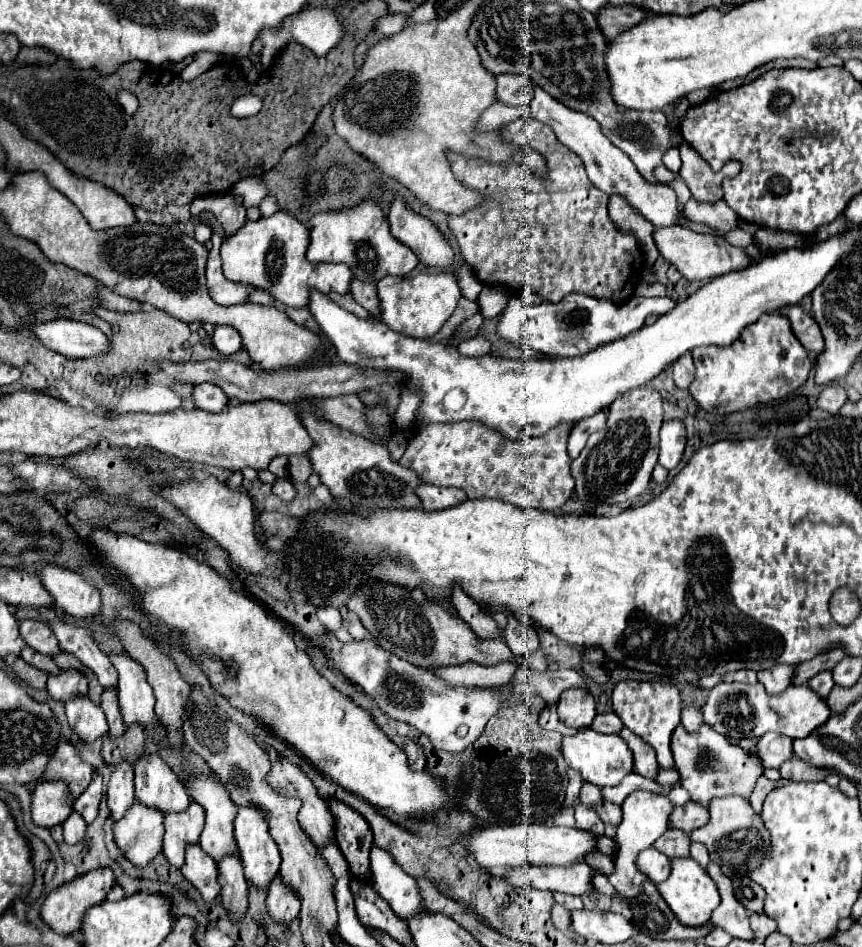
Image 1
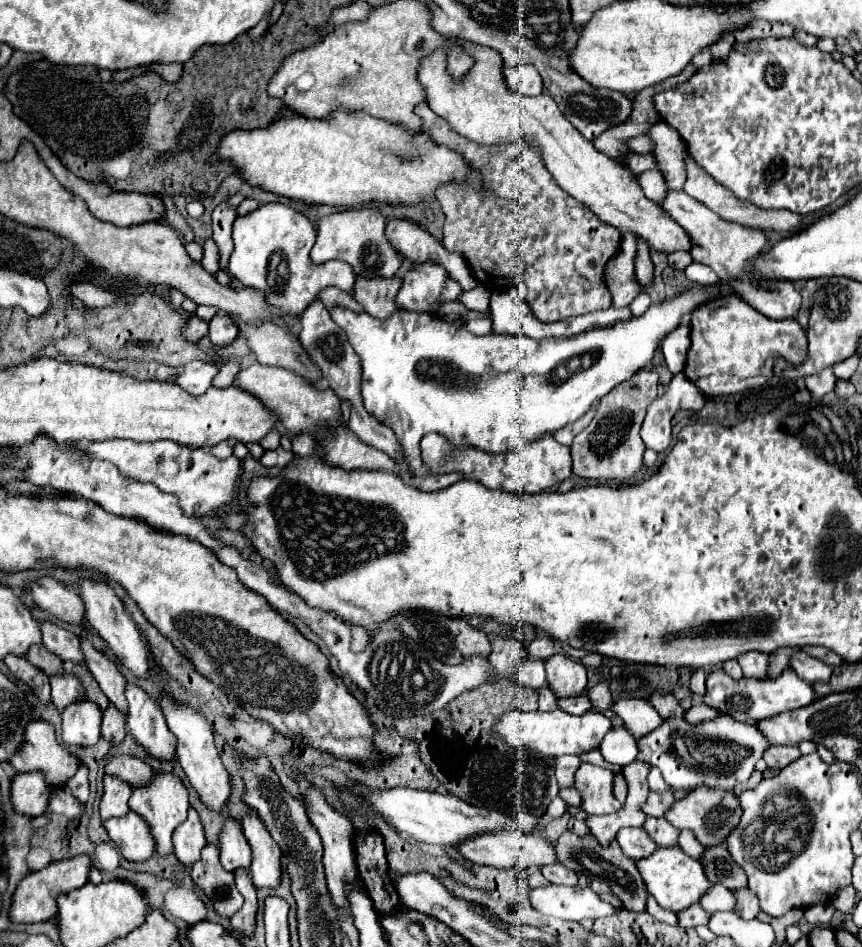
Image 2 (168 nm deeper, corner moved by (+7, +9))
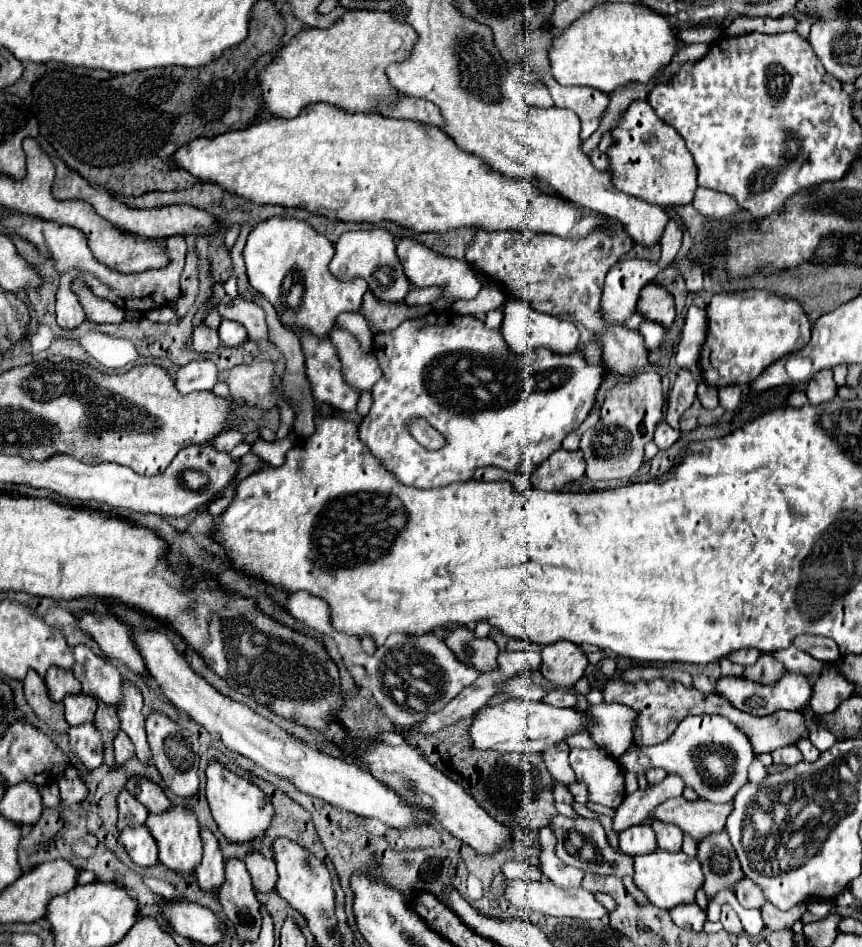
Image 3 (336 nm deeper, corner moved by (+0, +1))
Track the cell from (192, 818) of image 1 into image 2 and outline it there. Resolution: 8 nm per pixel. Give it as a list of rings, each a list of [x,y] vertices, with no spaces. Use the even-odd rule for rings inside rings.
[[[194,808],[188,810],[188,820],[174,830],[172,840],[174,840],[174,854],[184,866],[192,866],[196,860],[200,860],[200,852],[206,844],[206,836],[200,816]]]

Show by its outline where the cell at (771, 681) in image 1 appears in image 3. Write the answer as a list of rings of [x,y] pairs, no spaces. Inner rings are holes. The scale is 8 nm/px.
[[[743,648],[739,652],[733,652],[731,656],[727,656],[731,662],[737,662],[737,664],[743,664],[743,666],[753,666],[757,660],[759,660],[761,652],[755,650],[755,648]]]

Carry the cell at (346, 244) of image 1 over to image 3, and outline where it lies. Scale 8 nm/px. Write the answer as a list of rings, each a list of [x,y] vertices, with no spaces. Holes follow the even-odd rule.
[[[385,228],[343,232],[335,242],[335,256],[329,262],[329,272],[339,280],[349,280],[357,276],[367,280],[373,296],[383,302],[403,302],[409,292],[409,280],[403,274],[399,258],[395,254],[395,238]]]

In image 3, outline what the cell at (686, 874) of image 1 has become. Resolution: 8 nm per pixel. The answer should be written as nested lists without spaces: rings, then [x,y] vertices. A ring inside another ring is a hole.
[[[655,850],[647,856],[635,856],[635,874],[633,874],[635,886],[651,900],[651,904],[659,908],[675,908],[683,904],[693,904],[697,890],[703,886],[703,870],[697,858],[689,858],[683,852],[663,852]]]

